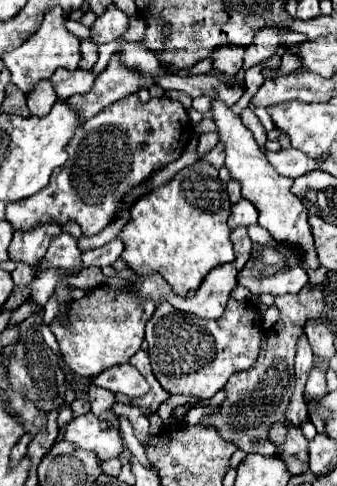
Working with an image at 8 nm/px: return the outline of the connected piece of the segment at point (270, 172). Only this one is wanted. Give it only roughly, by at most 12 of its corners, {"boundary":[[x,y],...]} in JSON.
{"boundary":[[218,96],[226,168],[276,240],[318,268],[308,210]]}

